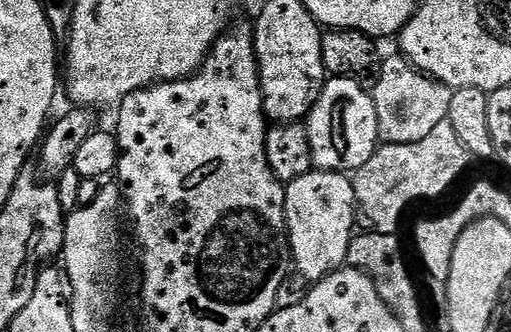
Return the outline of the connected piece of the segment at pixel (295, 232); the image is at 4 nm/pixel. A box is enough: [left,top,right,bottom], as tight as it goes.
[285,169,358,281]

